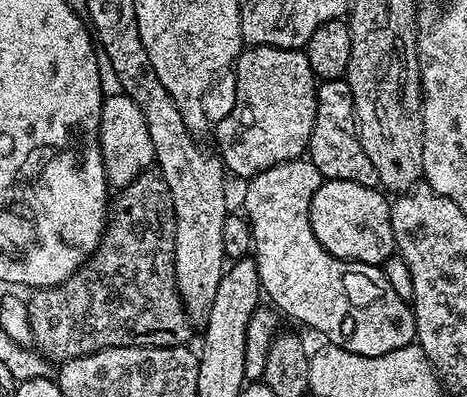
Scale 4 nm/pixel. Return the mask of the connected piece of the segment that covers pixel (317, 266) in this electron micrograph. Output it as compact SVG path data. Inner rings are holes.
M303 157L274 164L247 179L242 210L252 226L254 261L261 291L281 315L289 314L297 318L302 325L317 330L324 337L321 339L346 348L346 352L351 354L377 358L413 345L416 337L413 307L402 296L398 296L394 288L390 288L390 280L386 280L383 269L365 262L347 262L344 258L335 258L314 236L308 217L312 197L314 192L318 192L321 181L318 168L314 168L312 161Z

